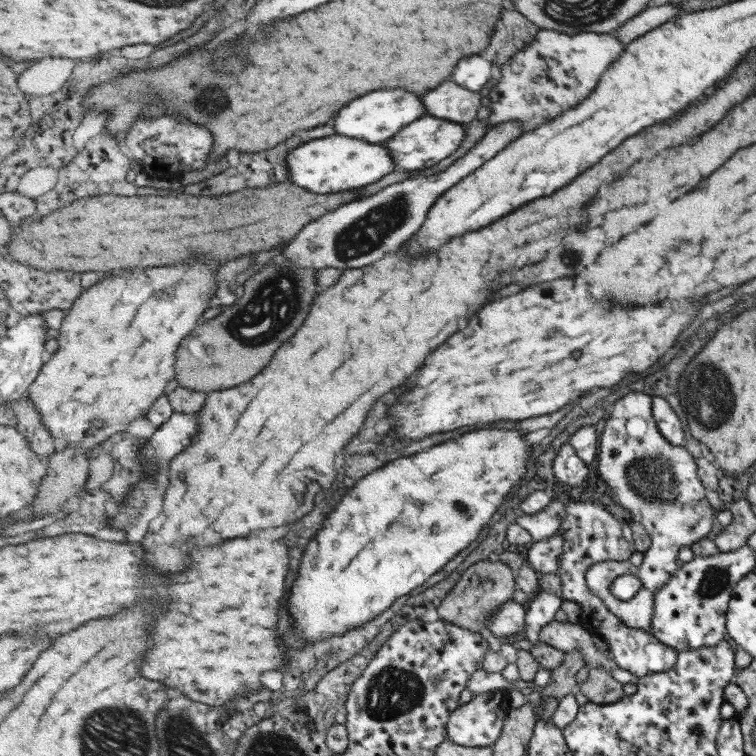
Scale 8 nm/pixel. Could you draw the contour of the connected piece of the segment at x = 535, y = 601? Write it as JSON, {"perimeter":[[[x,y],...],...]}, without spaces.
{"perimeter":[[[543,590],[530,598],[527,604],[525,638],[532,646],[541,643],[539,633],[543,626],[555,620],[564,601],[561,599],[560,596]]]}

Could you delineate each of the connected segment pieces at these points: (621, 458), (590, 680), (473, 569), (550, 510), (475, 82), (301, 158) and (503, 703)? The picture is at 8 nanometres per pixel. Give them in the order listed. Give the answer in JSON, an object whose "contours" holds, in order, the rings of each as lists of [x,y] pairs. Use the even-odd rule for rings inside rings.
{"contours":[[[[631,392],[625,398],[617,400],[610,417],[604,424],[600,438],[600,453],[598,454],[599,472],[609,482],[609,486],[615,492],[615,504],[629,512],[629,522],[639,522],[647,528],[653,543],[651,549],[644,552],[641,566],[635,566],[629,561],[605,561],[598,562],[588,570],[589,588],[599,597],[613,614],[620,616],[621,620],[635,629],[648,630],[652,625],[653,616],[657,610],[655,594],[663,585],[667,585],[671,578],[675,577],[680,570],[679,550],[683,546],[691,546],[711,530],[713,512],[705,500],[703,486],[697,479],[696,465],[693,457],[685,451],[683,446],[675,446],[669,439],[661,434],[653,414],[653,401],[649,394],[643,392]],[[626,574],[638,576],[643,583],[642,590],[632,598],[633,600],[619,600],[613,594],[611,586],[617,578]]],[[[585,658],[587,675],[577,690],[587,698],[588,702],[608,705],[619,702],[625,695],[623,684],[617,682],[609,671],[603,667],[589,668],[588,660]]],[[[481,560],[467,568],[454,589],[441,601],[438,606],[438,617],[467,630],[493,635],[494,632],[490,631],[490,619],[501,610],[501,606],[513,602],[517,586],[515,571],[507,564]]],[[[552,500],[549,507],[539,514],[520,514],[517,523],[532,535],[534,542],[553,538],[567,515],[566,500]]],[[[473,56],[473,58],[463,58],[457,66],[457,74],[453,74],[453,80],[457,80],[459,86],[464,86],[469,90],[477,92],[481,90],[487,82],[495,80],[498,68],[493,66],[491,61]]],[[[333,135],[329,138],[311,140],[287,156],[288,177],[291,182],[317,194],[341,193],[363,188],[379,182],[383,176],[396,170],[396,161],[385,143],[365,142],[359,138]]],[[[501,690],[475,694],[468,703],[452,712],[448,724],[449,737],[447,739],[453,739],[453,742],[467,748],[494,747],[501,736],[504,722],[511,709],[511,698],[508,693],[508,690]]]]}

